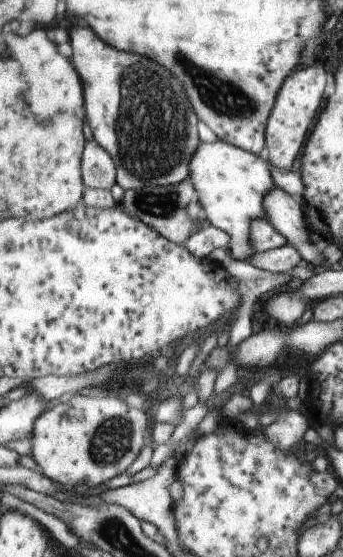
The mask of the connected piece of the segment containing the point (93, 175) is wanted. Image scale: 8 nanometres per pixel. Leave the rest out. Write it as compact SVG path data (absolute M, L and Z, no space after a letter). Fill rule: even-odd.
M93 137L84 149L85 185L111 190L118 183L118 167L110 153Z

